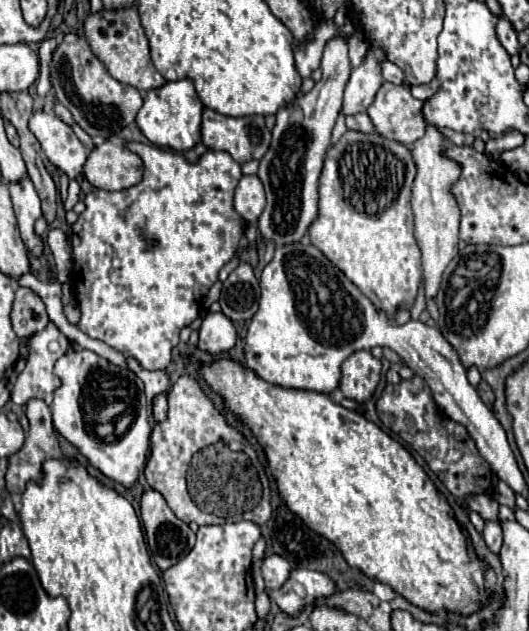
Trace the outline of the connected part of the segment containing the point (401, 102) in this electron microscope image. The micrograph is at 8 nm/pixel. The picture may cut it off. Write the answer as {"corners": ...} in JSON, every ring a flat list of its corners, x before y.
{"corners":[[385,81,367,115,379,135,401,145,411,145,421,139,427,129,423,103,425,101,415,99,409,89]]}

